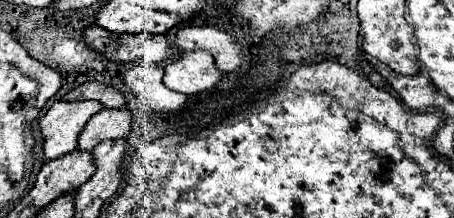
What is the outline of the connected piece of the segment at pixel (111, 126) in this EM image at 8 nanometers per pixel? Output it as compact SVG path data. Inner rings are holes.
M101 110L89 118L83 132L77 138L77 150L87 152L93 150L103 140L125 138L131 130L131 112L121 110Z

